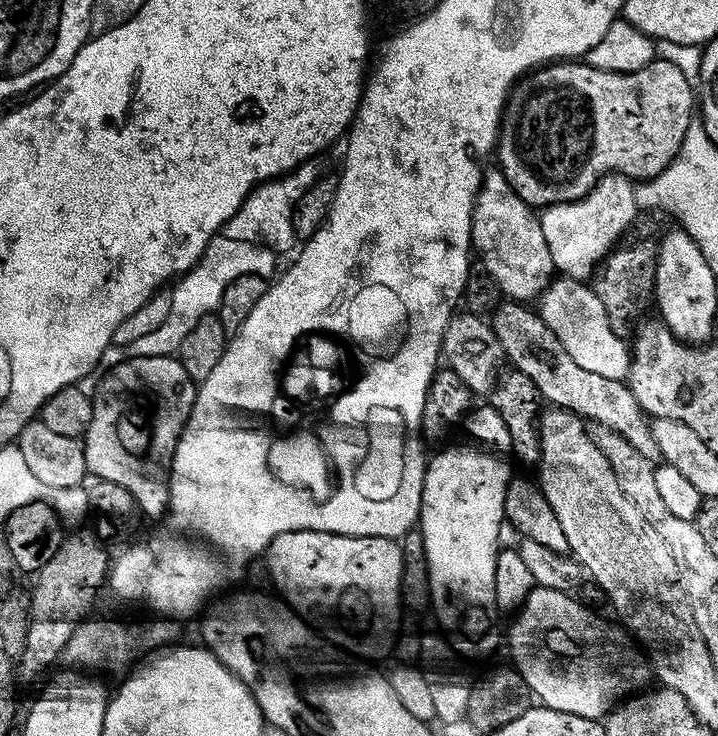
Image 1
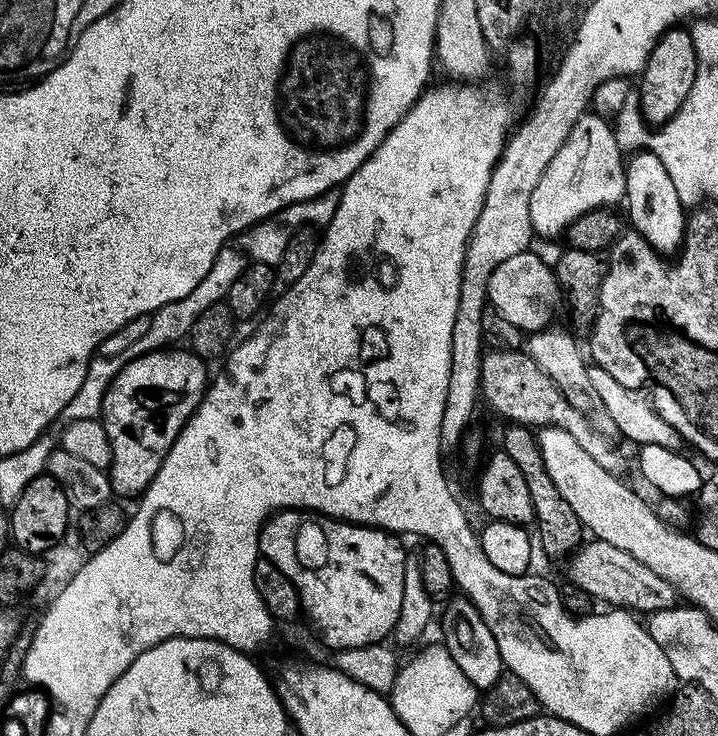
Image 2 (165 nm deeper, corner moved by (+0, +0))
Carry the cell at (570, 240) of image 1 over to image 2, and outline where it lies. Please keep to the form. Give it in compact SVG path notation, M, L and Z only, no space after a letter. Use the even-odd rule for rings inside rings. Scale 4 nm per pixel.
M595 114L581 116L566 142L562 142L558 154L550 158L550 166L546 166L542 178L538 178L534 194L530 194L533 233L537 237L560 236L582 214L595 208L619 205L624 200L625 167L626 160L616 141L613 125Z

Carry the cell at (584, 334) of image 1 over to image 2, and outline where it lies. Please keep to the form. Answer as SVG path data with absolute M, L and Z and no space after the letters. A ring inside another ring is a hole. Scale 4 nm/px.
M529 250L522 254L514 254L514 258L506 258L506 262L498 262L494 274L490 274L488 283L488 304L491 311L502 314L506 322L514 322L525 334L536 333L545 327L544 319L548 316L548 307L558 300L558 285L555 271L544 265L540 256Z

